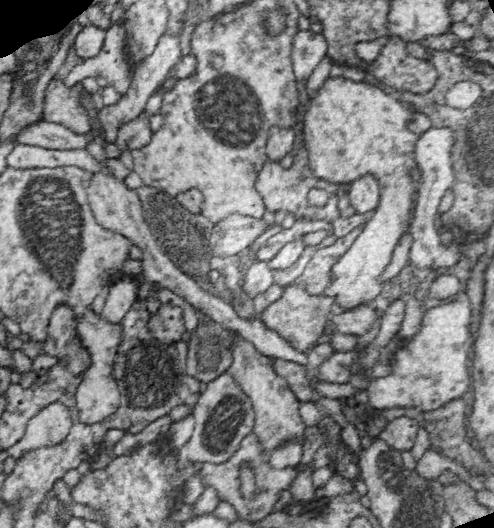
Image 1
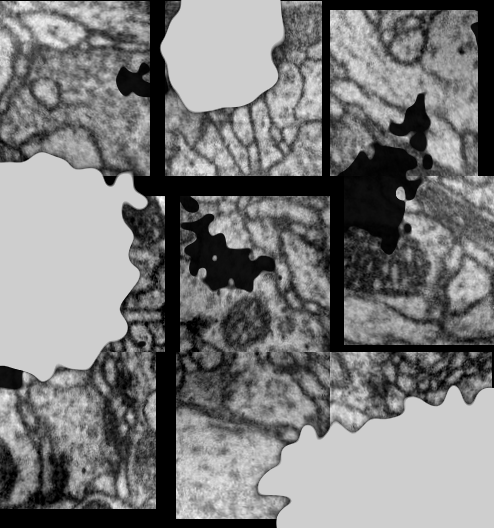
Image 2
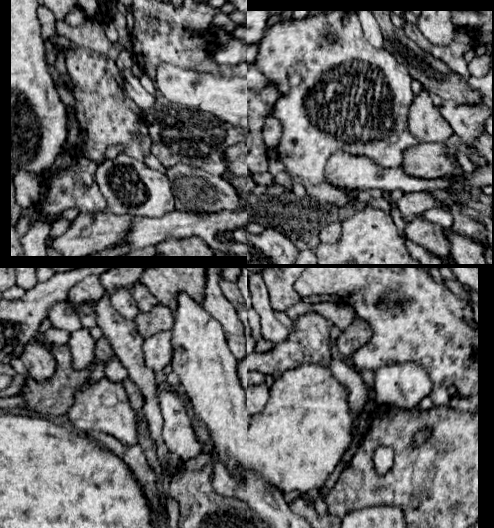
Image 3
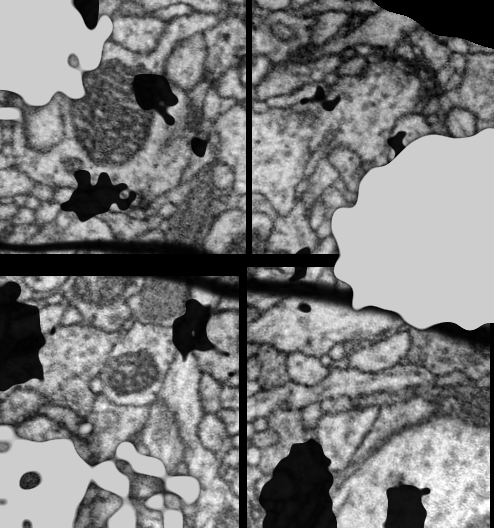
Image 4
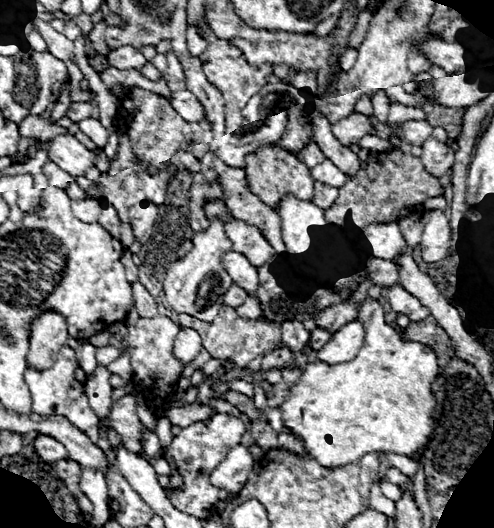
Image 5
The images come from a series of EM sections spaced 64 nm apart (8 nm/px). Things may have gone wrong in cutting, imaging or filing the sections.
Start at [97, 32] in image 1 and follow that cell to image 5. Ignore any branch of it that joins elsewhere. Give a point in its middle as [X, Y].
[48, 450]

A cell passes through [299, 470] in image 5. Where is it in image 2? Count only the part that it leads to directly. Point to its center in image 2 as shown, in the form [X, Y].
[137, 104]

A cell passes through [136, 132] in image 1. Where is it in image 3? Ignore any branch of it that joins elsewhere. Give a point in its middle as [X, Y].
[430, 235]

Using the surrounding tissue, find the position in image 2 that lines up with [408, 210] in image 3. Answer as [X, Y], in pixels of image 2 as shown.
[256, 219]

